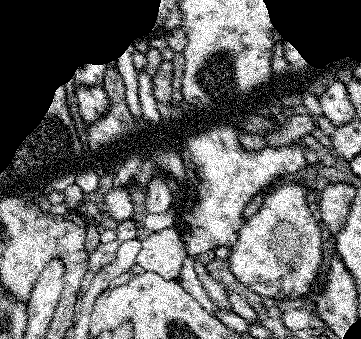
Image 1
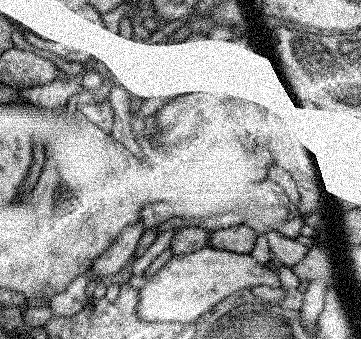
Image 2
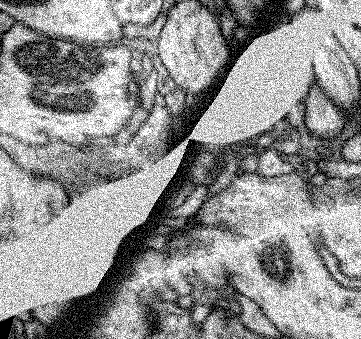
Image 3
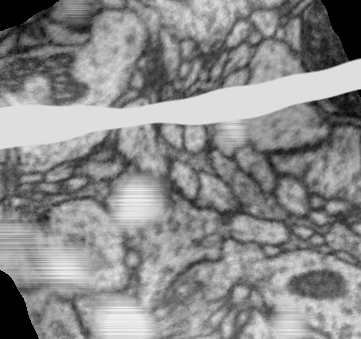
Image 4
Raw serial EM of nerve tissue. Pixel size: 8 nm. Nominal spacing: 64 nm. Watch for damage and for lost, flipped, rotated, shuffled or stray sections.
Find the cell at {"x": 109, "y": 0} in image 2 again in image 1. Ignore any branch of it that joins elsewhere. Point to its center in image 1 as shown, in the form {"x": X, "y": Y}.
{"x": 352, "y": 137}

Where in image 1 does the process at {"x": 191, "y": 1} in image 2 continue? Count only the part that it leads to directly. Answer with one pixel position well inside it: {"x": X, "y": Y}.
{"x": 333, "y": 202}

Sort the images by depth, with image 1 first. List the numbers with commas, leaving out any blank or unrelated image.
1, 4, 3, 2

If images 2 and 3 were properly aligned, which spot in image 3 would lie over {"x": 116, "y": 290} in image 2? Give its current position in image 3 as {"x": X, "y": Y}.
{"x": 202, "y": 308}

